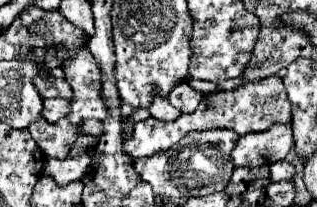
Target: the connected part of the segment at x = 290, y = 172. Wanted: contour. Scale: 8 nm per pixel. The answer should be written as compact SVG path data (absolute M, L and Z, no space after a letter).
M285 159L273 163L269 169L271 169L271 181L291 181L293 175L295 175L293 165Z

